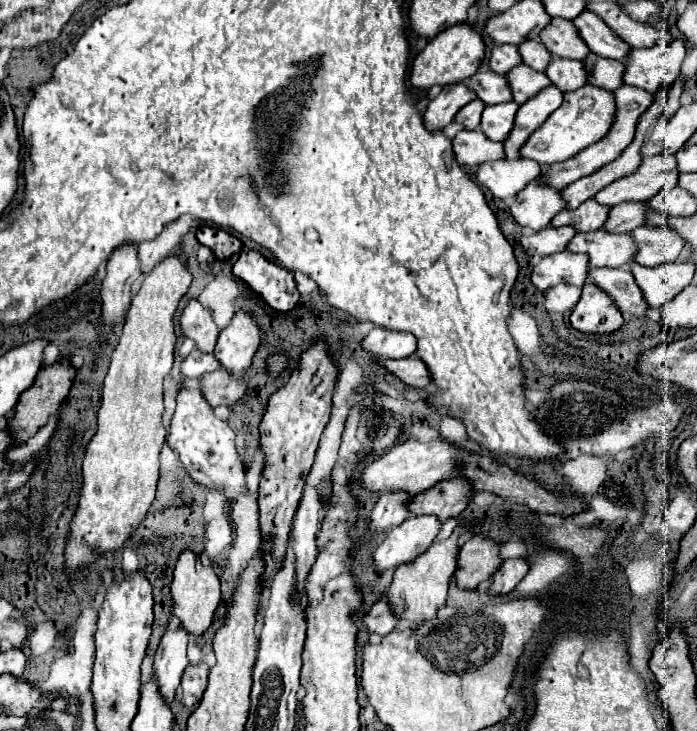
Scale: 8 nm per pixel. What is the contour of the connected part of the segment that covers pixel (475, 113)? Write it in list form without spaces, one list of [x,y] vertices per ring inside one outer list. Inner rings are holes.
[[[475,98],[475,100],[471,100],[469,104],[465,104],[465,106],[455,114],[455,122],[463,124],[467,130],[477,130],[483,108],[485,108],[485,104]]]

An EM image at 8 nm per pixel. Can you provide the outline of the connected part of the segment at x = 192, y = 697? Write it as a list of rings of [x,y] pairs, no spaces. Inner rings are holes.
[[[205,662],[197,664],[195,668],[187,666],[183,680],[181,680],[181,704],[187,708],[193,708],[199,704],[205,688],[207,688],[207,676],[209,668]]]

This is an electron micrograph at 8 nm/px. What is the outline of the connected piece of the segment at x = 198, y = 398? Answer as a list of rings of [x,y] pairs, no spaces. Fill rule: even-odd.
[[[181,386],[175,396],[175,412],[171,418],[167,444],[179,454],[181,464],[199,484],[221,490],[227,500],[235,500],[245,492],[245,468],[235,450],[235,432],[227,422],[219,420],[199,390]]]

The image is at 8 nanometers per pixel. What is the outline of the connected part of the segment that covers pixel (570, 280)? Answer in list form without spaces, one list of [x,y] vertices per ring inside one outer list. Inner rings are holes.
[[[567,250],[541,258],[531,274],[531,282],[537,290],[547,290],[549,286],[559,282],[583,286],[585,278],[587,278],[587,256],[571,254]]]

